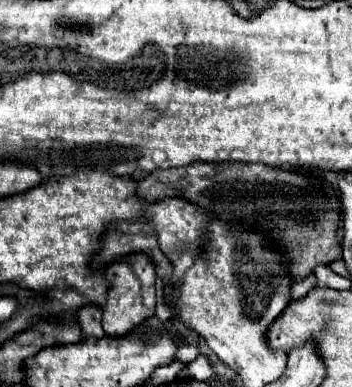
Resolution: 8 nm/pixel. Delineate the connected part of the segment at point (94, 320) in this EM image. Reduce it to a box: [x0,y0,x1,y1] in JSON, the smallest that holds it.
[78,305,104,337]

